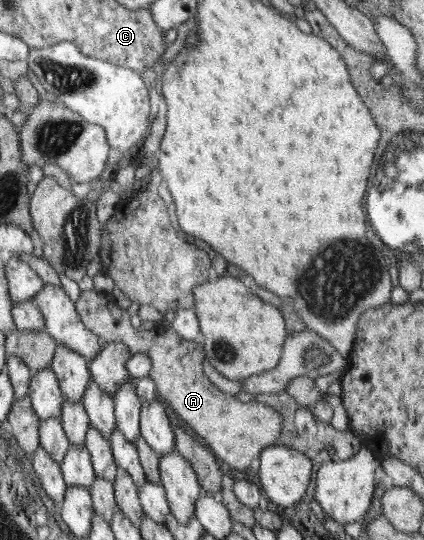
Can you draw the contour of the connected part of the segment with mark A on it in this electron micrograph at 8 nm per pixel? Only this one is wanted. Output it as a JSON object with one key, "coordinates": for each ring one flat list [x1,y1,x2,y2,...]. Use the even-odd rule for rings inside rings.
{"coordinates":[[98,290,82,291,75,302,87,327,100,335,102,342,123,342,131,354,146,353,152,359,149,377,156,384,156,395,170,405,174,414,206,440,215,457,228,466,248,471,252,460,264,449,276,445,282,431,282,416,277,409,262,402,240,402,238,398,218,390,204,374,204,346,200,339,189,341,174,329,159,322,154,329,136,329,130,323,132,310,120,310,114,296]]}

